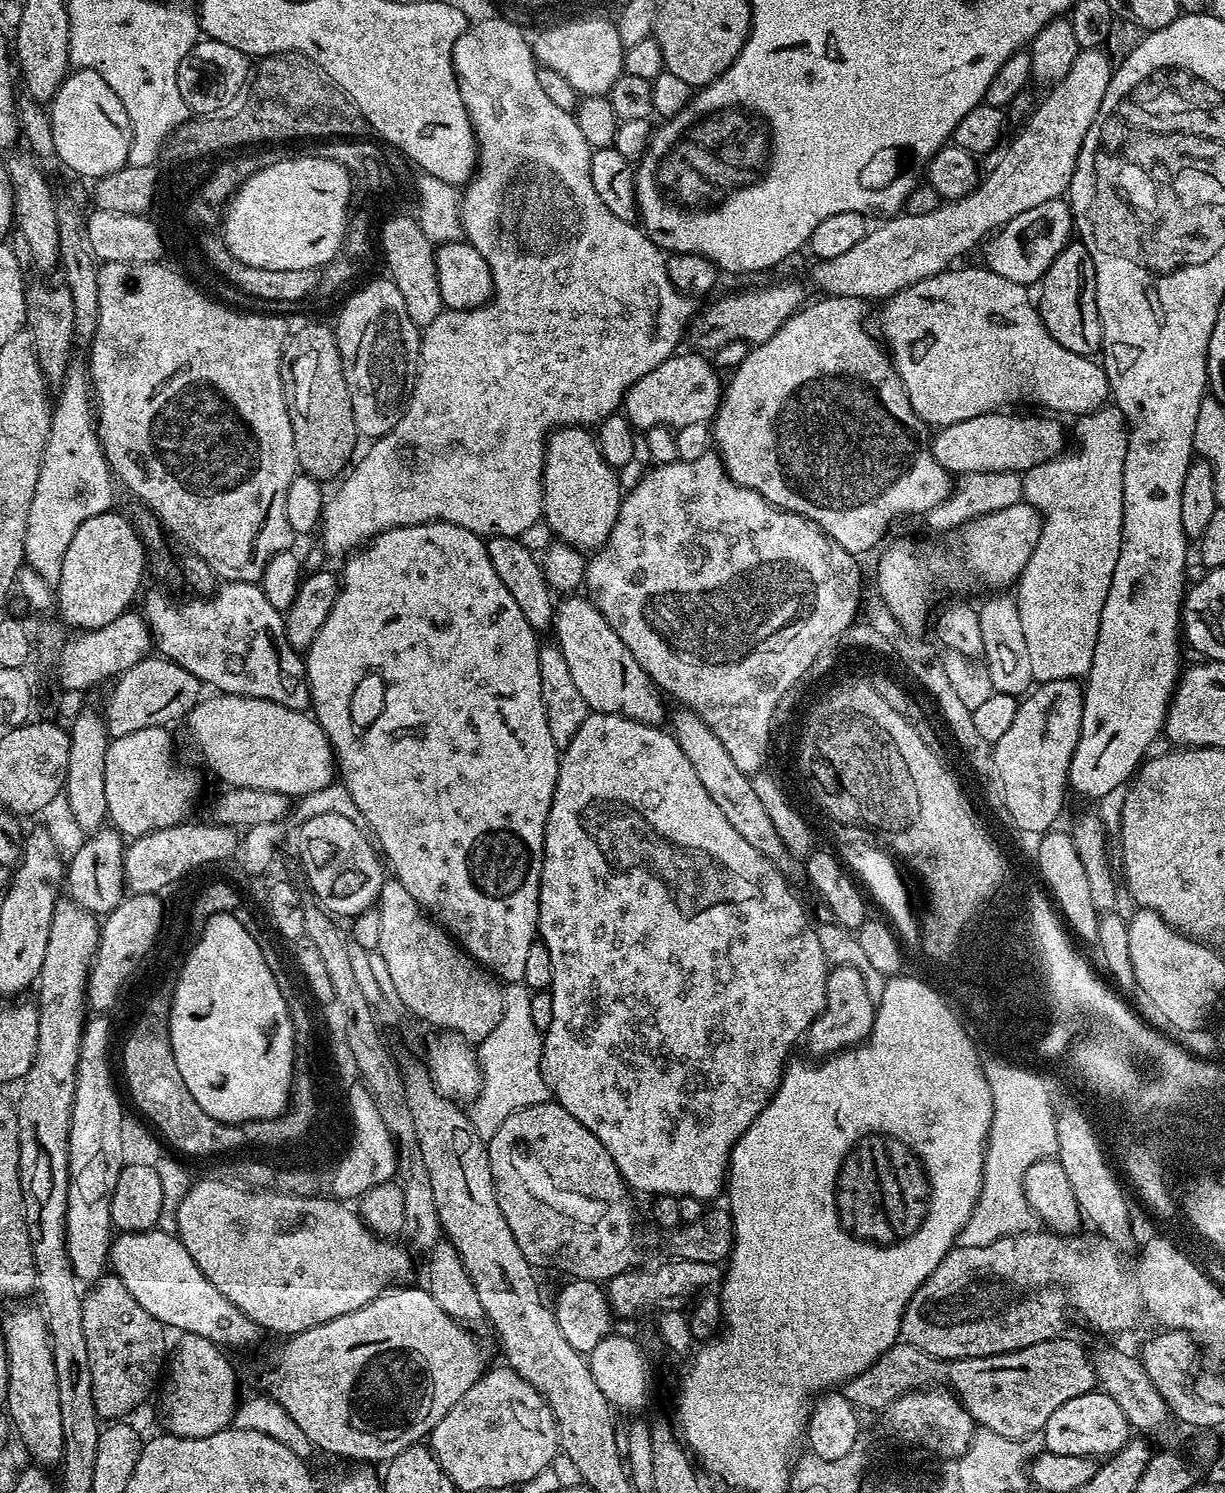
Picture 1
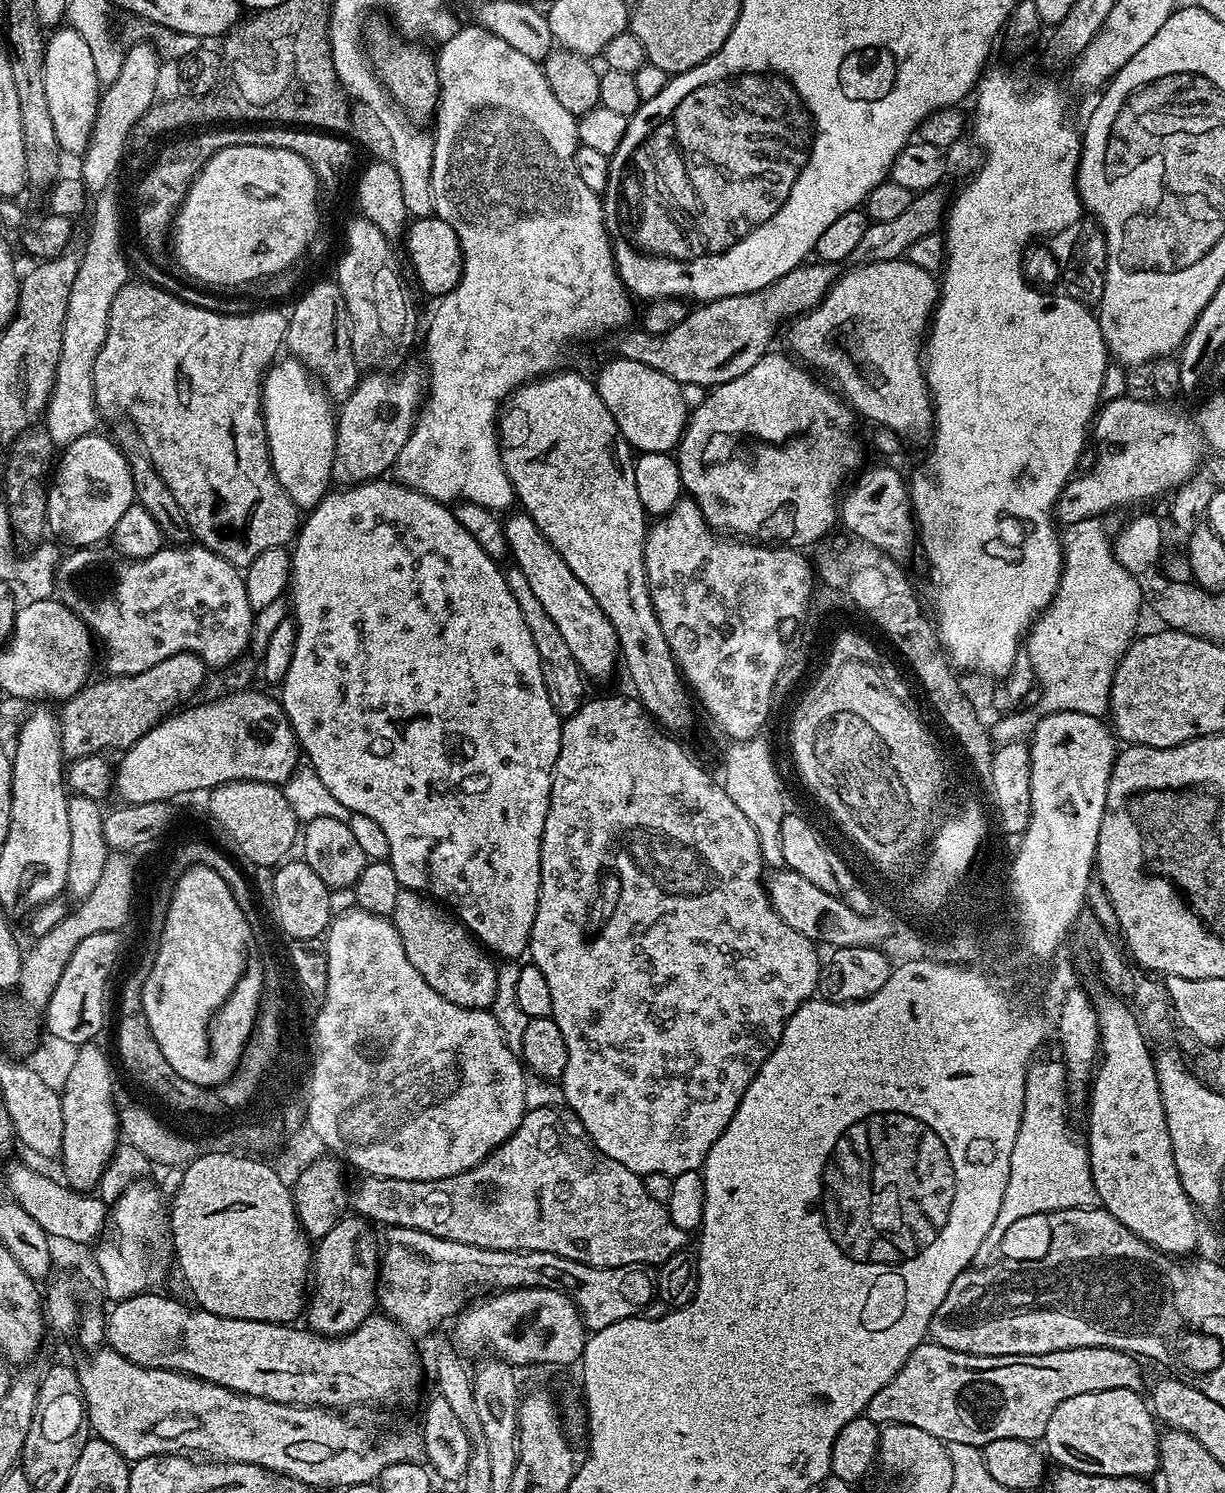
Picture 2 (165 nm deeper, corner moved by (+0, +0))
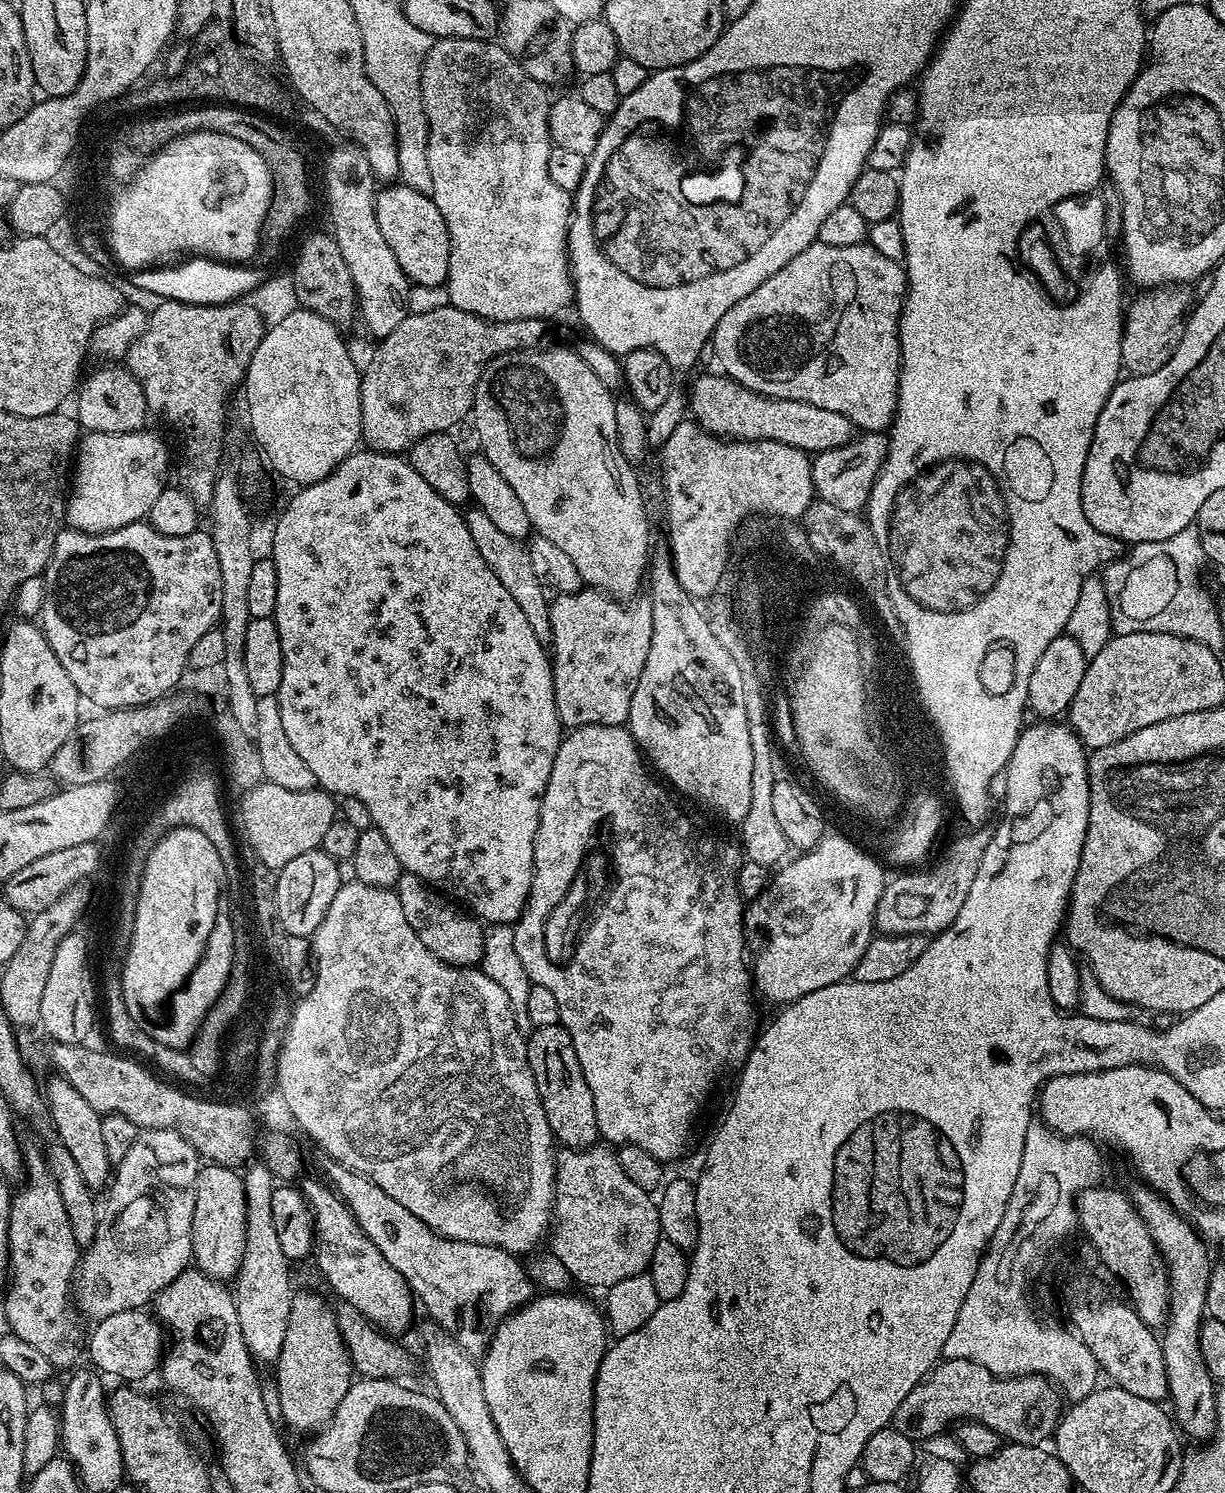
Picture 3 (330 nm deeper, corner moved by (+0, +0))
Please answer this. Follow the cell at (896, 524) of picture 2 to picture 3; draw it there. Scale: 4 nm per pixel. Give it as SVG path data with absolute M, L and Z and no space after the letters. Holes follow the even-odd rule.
M861 431L844 446L815 453L811 461L816 496L830 502L830 506L838 506L838 510L859 513L867 509L870 490L887 456L888 436L883 432L865 431Z

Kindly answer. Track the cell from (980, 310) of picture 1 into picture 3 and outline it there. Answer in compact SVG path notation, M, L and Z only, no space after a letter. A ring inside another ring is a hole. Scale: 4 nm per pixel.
M865 242L858 246L826 246L814 243L806 246L798 258L790 258L778 274L766 278L754 294L746 294L742 302L730 306L726 314L722 314L722 322L712 332L710 348L716 351L716 360L721 364L723 375L729 376L742 387L750 391L770 396L774 399L793 399L797 402L810 402L811 405L823 409L834 410L835 413L844 414L857 429L865 432L887 433L896 419L896 403L900 393L900 315L904 309L904 296L908 293L908 278L906 269L899 260L885 258L878 254L872 245Z

